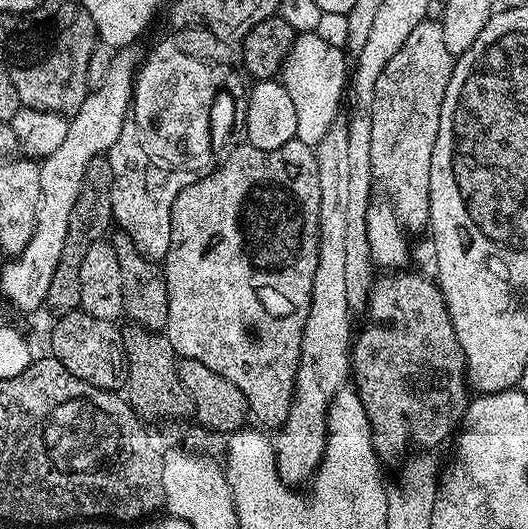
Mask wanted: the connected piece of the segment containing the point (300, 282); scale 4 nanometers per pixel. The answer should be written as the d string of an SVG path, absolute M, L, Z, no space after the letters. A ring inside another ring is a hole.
M298 138L286 141L279 149L258 149L241 145L236 147L224 160L217 162L198 181L186 185L172 202L170 213L170 249L164 255L162 266L164 280L168 290L168 325L166 334L170 345L176 350L180 359L202 361L202 365L214 369L221 377L226 377L238 389L242 389L242 397L246 397L248 410L265 428L279 429L283 427L290 413L292 394L296 384L296 370L302 349L302 329L306 325L306 317L310 309L310 297L314 285L314 269L318 269L318 241L320 240L320 222L318 221L318 200L322 197L322 189L318 189L318 161L313 147L306 145Z

